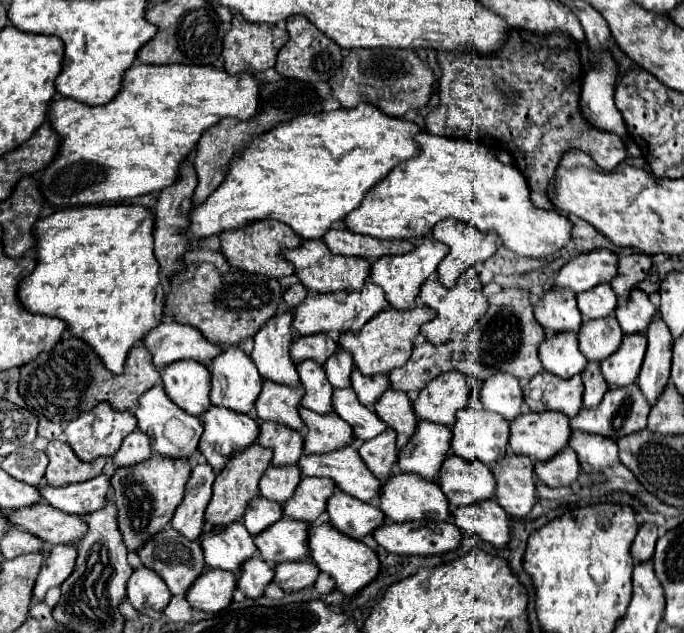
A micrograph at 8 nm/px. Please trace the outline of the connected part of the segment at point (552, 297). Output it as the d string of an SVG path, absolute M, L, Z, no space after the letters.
M544 290L542 300L534 308L534 316L548 338L560 332L578 332L582 326L582 316L576 306L576 294L568 290Z

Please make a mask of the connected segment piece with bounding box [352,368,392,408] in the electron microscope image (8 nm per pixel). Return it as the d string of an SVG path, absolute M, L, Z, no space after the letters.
M358 368L352 370L352 388L358 394L358 400L372 408L376 400L380 400L382 392L390 390L390 380L386 374L376 374L376 376L364 376Z

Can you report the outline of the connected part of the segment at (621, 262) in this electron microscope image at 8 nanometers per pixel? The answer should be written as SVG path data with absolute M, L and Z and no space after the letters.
M630 254L618 258L618 274L610 280L612 290L618 298L628 298L638 282L644 280L646 272L652 266L652 258L644 254Z

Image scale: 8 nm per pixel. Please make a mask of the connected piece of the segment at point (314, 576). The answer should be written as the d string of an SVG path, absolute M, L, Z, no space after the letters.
M300 560L300 562L284 562L274 566L274 582L284 590L284 592L296 592L314 586L318 580L320 570L316 568L314 562L310 560Z

